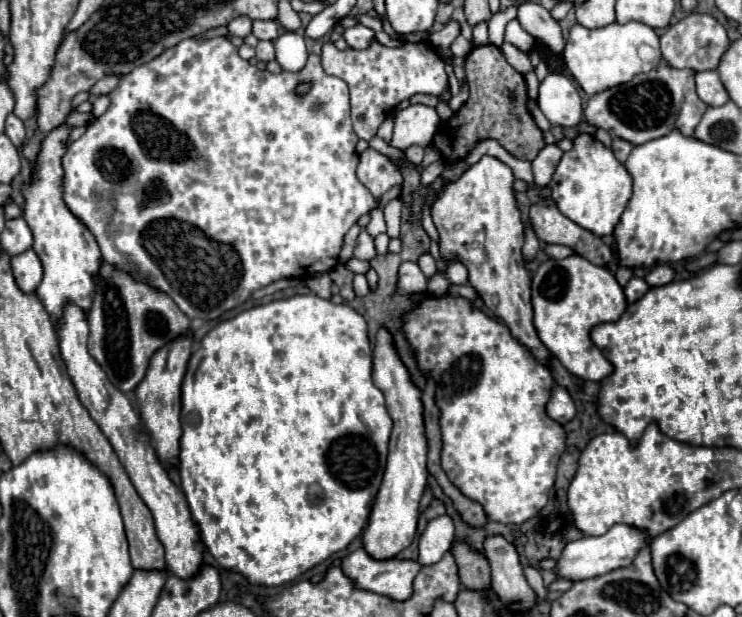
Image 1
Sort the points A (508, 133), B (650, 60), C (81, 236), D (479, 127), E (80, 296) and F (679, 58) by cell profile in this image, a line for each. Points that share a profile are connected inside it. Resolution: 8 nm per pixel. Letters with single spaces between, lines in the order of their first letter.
A D
B
C E
F

